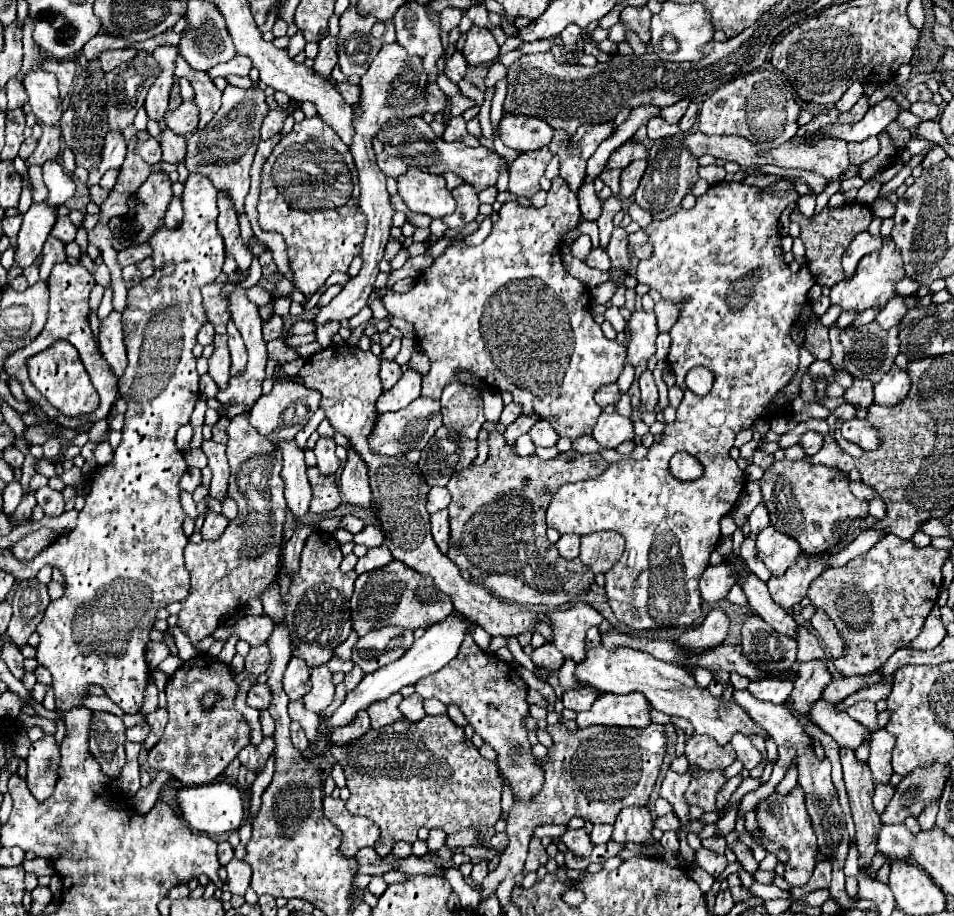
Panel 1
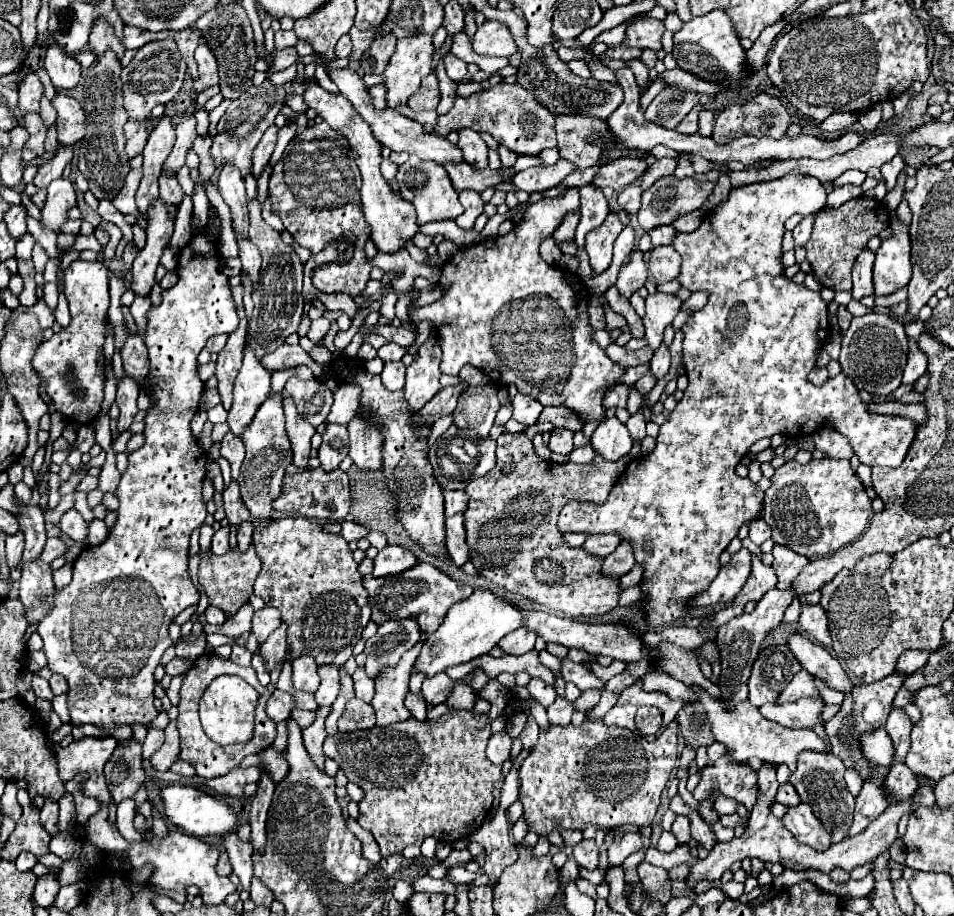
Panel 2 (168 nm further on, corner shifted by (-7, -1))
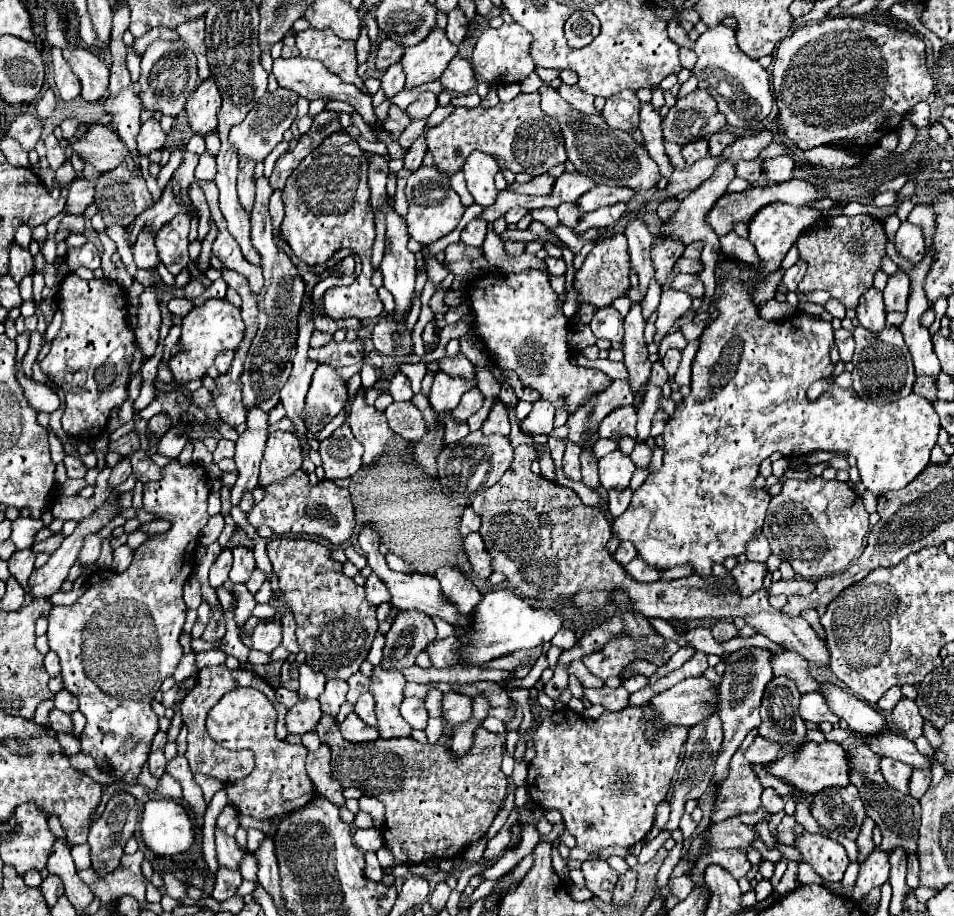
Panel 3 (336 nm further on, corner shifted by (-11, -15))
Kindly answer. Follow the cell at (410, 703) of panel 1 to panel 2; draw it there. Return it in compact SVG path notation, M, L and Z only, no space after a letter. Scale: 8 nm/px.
M408 695L406 701L404 701L404 705L406 705L406 709L412 713L414 719L418 719L418 721L426 719L426 701L422 701L422 697L418 697L418 695Z

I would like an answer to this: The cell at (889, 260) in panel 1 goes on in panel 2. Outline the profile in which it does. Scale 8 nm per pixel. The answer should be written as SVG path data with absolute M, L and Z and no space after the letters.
M890 215L892 237L882 241L874 263L874 295L890 295L908 285L912 277L908 225Z

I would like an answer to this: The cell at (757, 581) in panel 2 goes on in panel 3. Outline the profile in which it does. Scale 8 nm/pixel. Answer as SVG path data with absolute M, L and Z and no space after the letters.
M792 579L792 581L774 581L770 587L766 587L768 595L808 595L814 589L814 581L810 579Z

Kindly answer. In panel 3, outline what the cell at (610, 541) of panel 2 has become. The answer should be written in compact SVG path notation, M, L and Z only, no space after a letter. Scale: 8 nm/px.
M622 541L622 543L618 545L616 553L614 553L614 559L616 559L620 565L630 563L634 557L636 557L636 549L634 549L634 545L632 545L630 541Z

